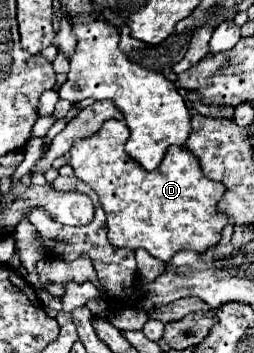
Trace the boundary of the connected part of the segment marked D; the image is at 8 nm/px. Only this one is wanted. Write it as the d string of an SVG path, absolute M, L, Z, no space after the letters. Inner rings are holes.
M107 120L101 130L89 138L77 138L73 142L71 152L71 168L79 180L89 184L97 196L99 202L107 214L107 238L115 248L145 248L151 256L159 258L161 262L169 262L173 254L181 250L193 250L197 254L203 254L209 250L209 246L215 246L221 240L221 230L227 224L225 216L219 214L217 204L221 196L225 194L225 186L217 184L215 180L209 180L203 176L197 158L191 156L191 152L185 146L173 146L167 150L161 166L155 172L147 172L137 164L127 152L123 150L125 142L129 138L129 128L123 120Z

